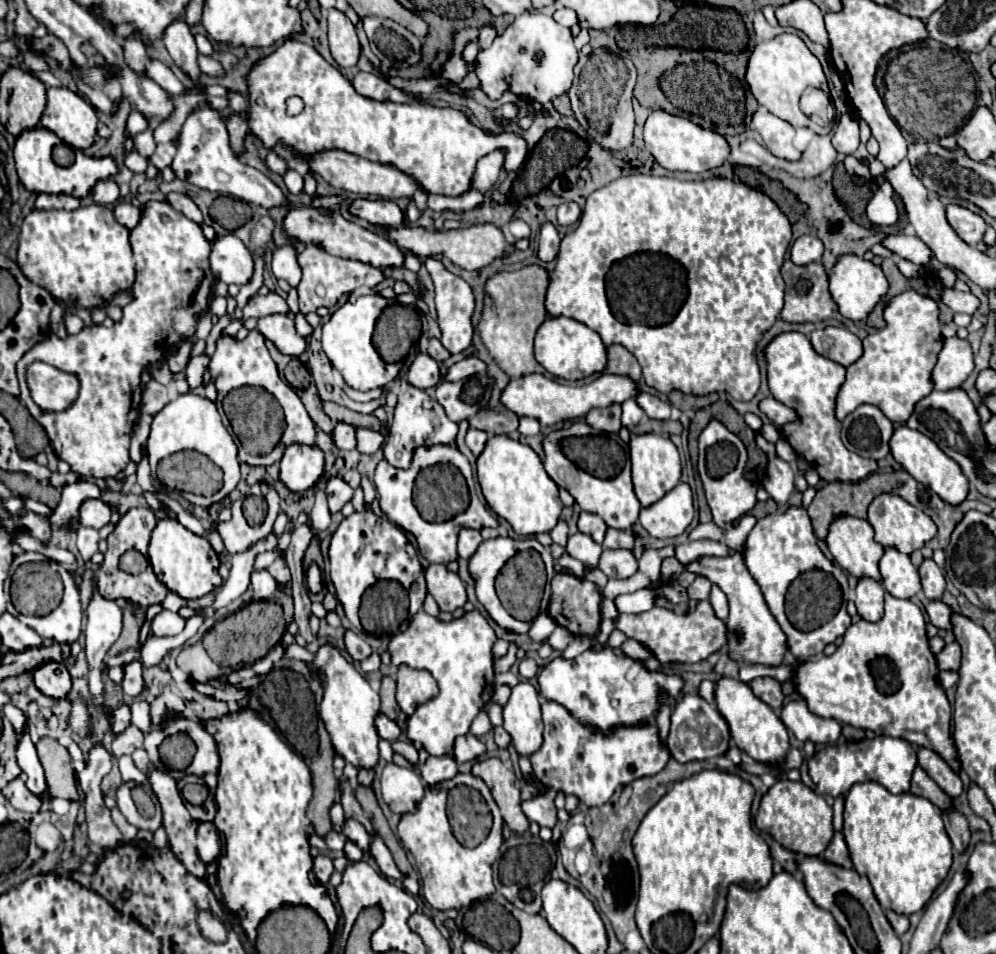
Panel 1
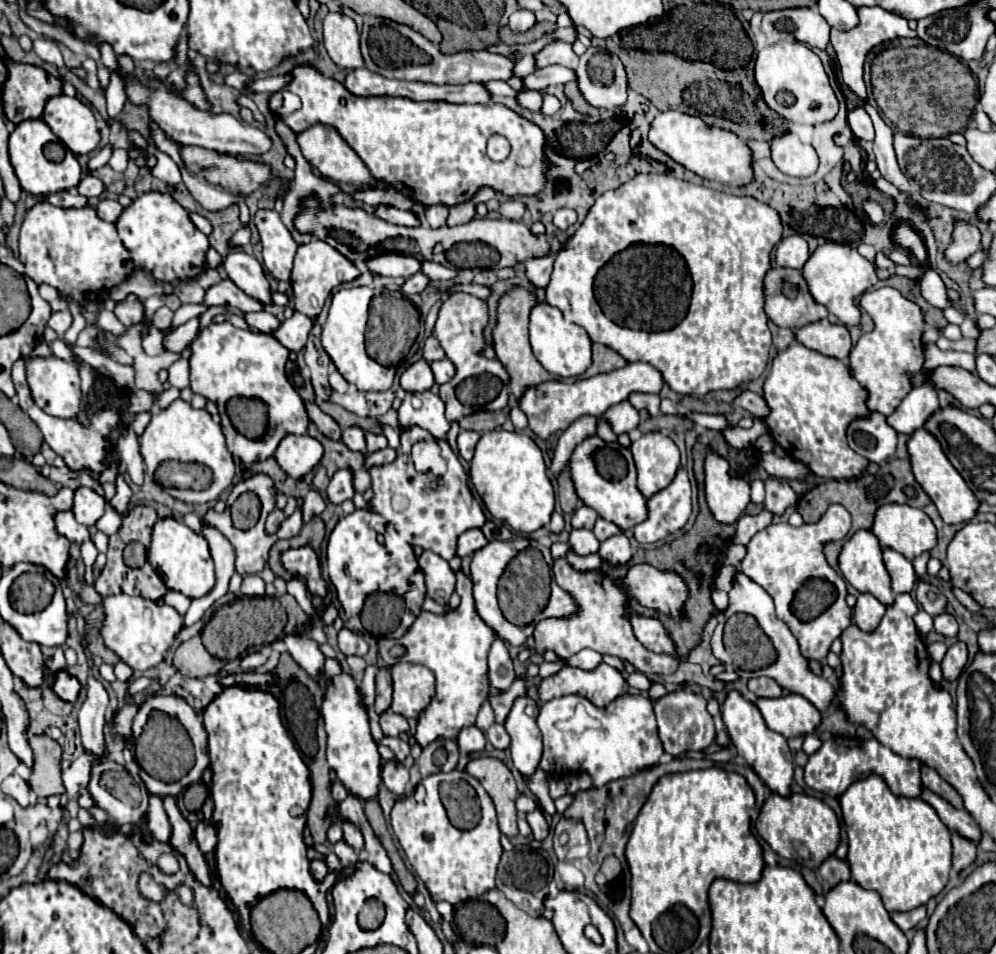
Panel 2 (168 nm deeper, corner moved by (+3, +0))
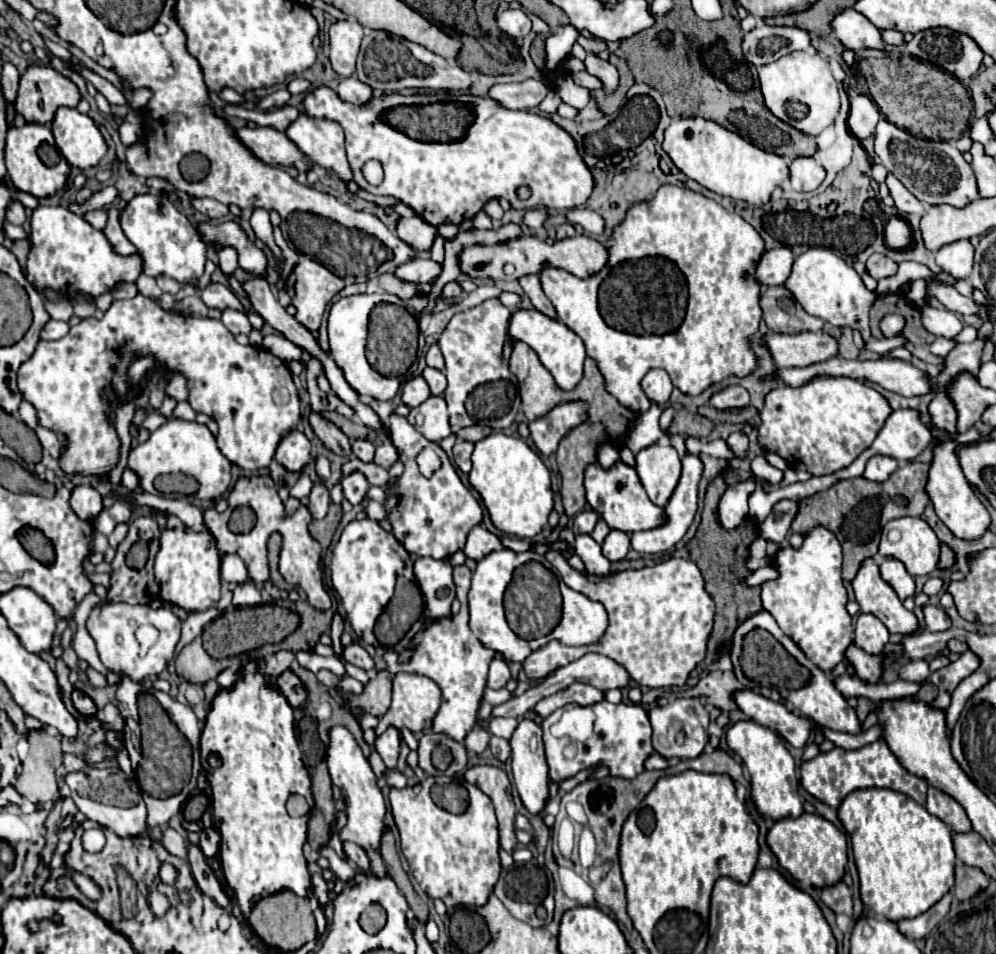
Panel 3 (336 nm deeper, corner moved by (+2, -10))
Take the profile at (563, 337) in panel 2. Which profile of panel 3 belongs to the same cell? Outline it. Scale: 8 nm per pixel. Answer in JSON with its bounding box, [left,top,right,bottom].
[508,309,586,391]

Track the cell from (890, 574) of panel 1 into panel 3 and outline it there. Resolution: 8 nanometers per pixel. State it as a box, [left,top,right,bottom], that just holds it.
[880,557,914,601]

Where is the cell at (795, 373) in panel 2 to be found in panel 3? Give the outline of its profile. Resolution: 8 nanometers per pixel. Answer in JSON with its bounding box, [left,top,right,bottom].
[758,377,892,477]

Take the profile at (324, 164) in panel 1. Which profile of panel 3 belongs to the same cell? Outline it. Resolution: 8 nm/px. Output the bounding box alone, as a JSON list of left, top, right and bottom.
[286,115,354,183]

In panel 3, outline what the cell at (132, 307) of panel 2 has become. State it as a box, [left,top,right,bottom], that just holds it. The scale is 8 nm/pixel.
[18,293,302,475]

